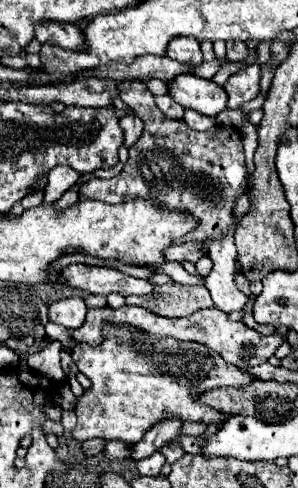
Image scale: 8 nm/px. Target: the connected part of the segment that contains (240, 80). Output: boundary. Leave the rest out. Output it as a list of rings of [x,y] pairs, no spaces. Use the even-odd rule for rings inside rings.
[[[253,64],[246,66],[232,78],[228,78],[224,84],[224,90],[228,94],[226,108],[236,110],[240,108],[240,104],[254,100],[260,92],[260,76],[262,76],[261,67]]]

